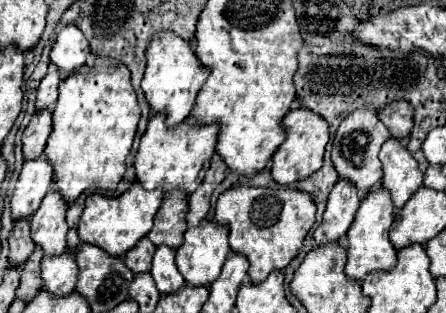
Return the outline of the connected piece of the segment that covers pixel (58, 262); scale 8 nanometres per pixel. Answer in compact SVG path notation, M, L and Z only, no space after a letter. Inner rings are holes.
M76 250L42 258L42 288L52 294L68 294L76 288Z

